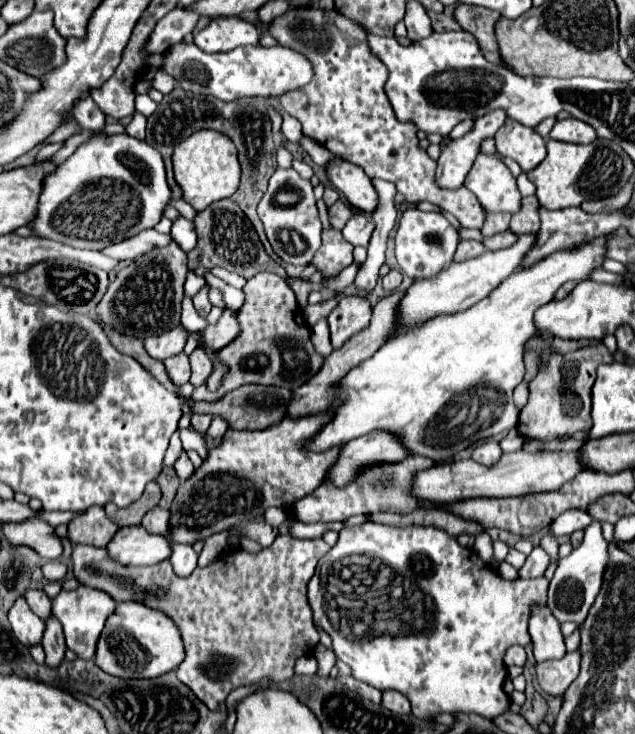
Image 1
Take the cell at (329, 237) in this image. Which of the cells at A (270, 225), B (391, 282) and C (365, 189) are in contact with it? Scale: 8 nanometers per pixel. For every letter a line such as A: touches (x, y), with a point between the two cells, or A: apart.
A: touches (318, 247)
B: apart
C: apart

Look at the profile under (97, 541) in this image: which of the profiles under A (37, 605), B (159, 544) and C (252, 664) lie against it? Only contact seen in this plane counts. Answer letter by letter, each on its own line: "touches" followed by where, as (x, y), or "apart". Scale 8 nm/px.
A: apart
B: touches (111, 538)
C: touches (90, 545)

